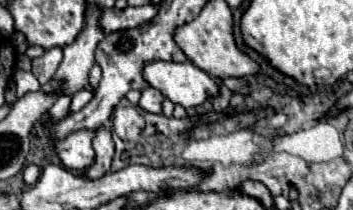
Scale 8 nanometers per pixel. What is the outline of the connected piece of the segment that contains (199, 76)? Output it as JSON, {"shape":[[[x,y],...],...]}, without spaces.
{"shape":[[[153,62],[153,64],[145,66],[143,76],[153,88],[161,90],[163,96],[167,96],[173,104],[181,104],[183,108],[195,108],[195,106],[203,104],[207,98],[219,94],[219,84],[207,72],[197,68],[193,62],[183,62],[183,64],[177,64],[177,62]]]}

